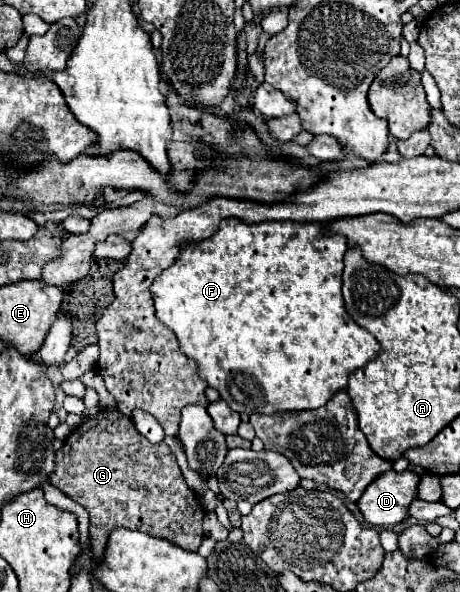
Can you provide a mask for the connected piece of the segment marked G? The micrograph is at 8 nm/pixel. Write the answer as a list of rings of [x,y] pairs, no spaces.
[[[101,409],[93,419],[85,419],[71,431],[71,435],[63,441],[63,447],[55,453],[55,471],[49,473],[49,483],[89,511],[89,539],[95,561],[101,553],[105,553],[105,537],[119,527],[167,539],[185,551],[197,551],[205,537],[201,527],[205,511],[195,491],[187,487],[171,449],[165,443],[149,443],[141,437],[131,419],[117,409]]]

